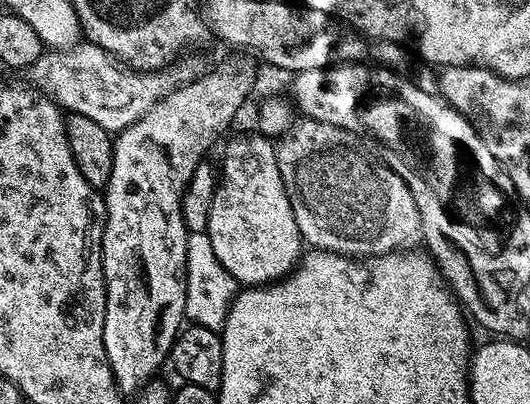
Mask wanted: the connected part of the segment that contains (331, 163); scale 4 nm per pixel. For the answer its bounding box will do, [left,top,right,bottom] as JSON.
[275,117,421,260]

